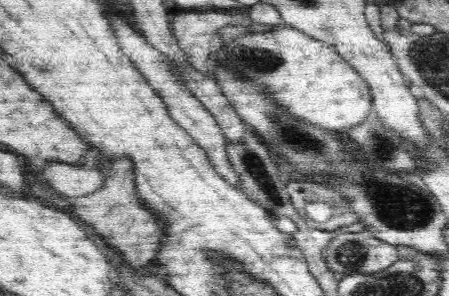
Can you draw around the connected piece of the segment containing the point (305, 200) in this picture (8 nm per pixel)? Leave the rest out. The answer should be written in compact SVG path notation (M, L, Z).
M291 182L287 186L287 193L308 227L337 230L342 226L361 222L349 208L343 194L331 188L331 184L323 186L315 182Z

